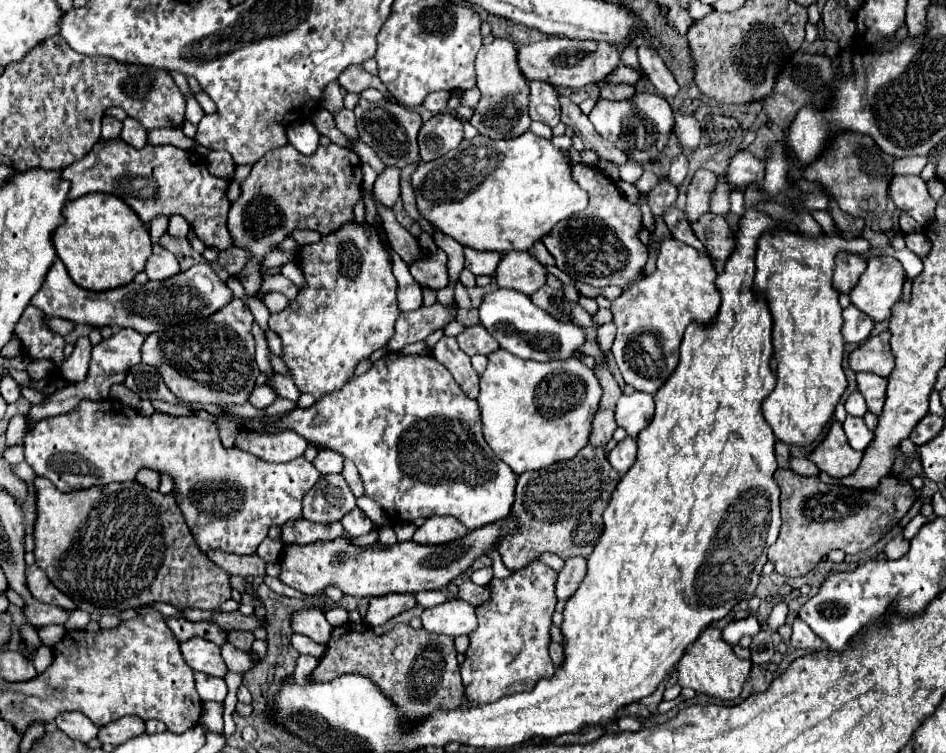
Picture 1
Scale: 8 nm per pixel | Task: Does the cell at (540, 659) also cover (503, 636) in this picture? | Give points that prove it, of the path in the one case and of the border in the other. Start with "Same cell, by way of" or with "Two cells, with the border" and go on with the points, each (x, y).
Same cell, by way of (530, 672), (521, 676), (503, 671)

